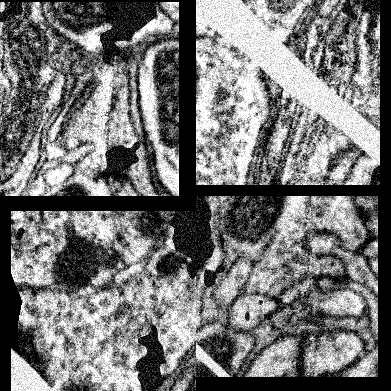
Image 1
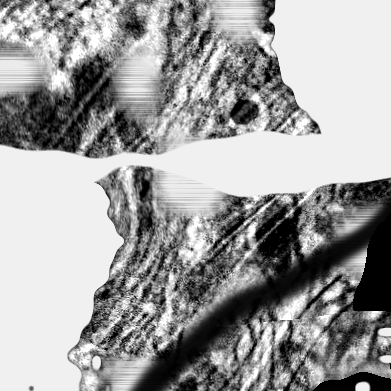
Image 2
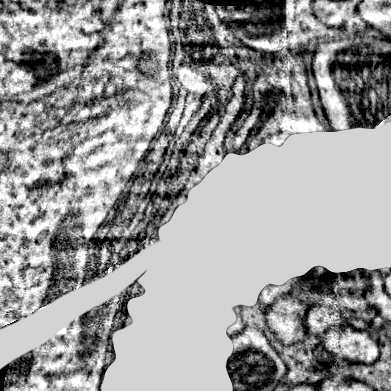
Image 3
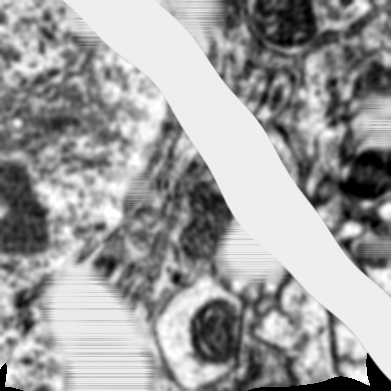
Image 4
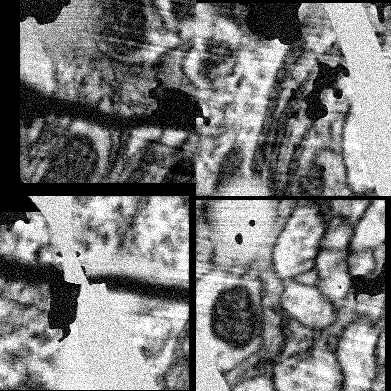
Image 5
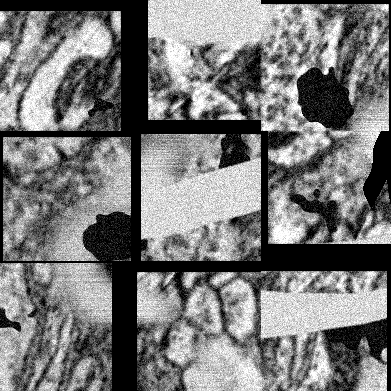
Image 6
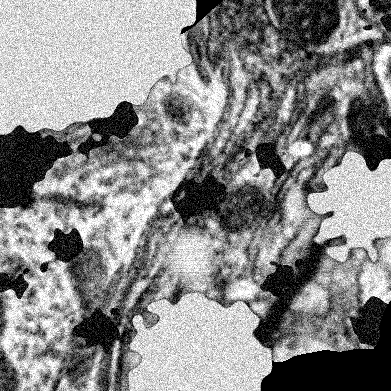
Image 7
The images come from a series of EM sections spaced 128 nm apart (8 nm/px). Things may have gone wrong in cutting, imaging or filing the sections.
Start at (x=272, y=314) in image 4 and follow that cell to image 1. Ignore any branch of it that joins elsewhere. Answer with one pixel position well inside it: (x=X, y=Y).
(x=348, y=303)

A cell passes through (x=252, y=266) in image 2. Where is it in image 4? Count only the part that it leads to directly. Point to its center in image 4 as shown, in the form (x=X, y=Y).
(x=198, y=337)

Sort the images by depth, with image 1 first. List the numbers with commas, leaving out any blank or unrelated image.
1, 3, 7, 5, 4, 6, 2

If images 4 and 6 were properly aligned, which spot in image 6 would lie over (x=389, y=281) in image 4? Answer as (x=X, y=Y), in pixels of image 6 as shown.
(x=252, y=329)

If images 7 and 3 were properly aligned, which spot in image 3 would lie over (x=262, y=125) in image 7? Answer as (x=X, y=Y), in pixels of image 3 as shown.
(x=209, y=122)

